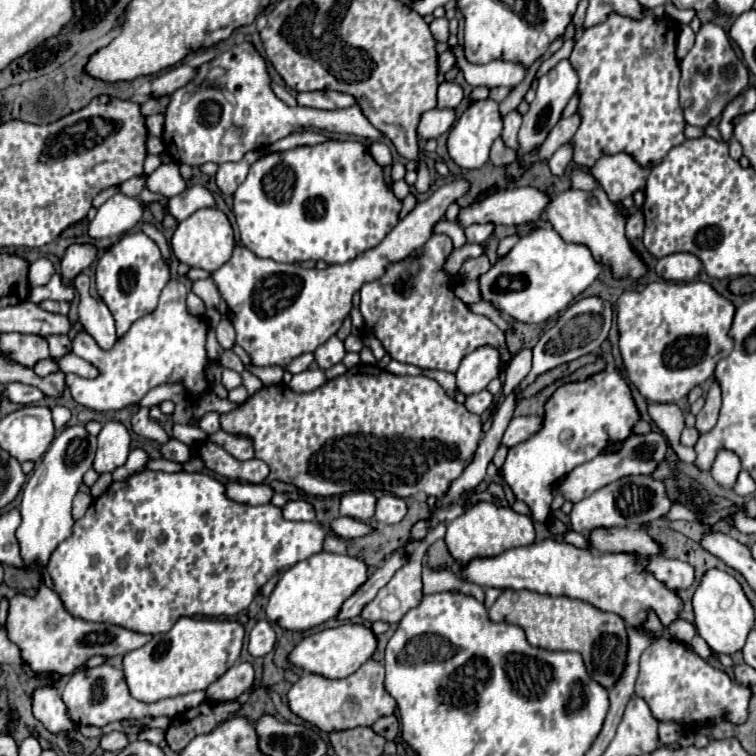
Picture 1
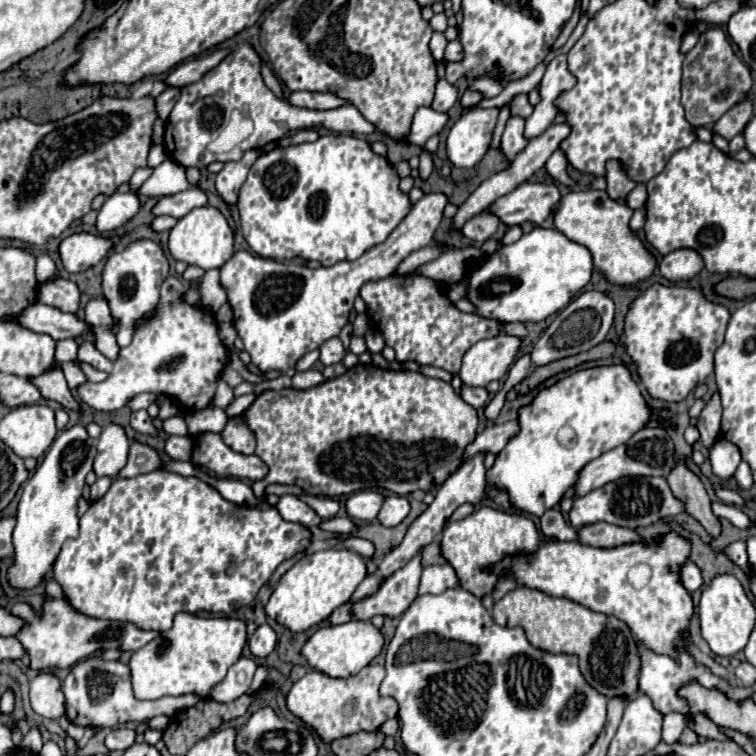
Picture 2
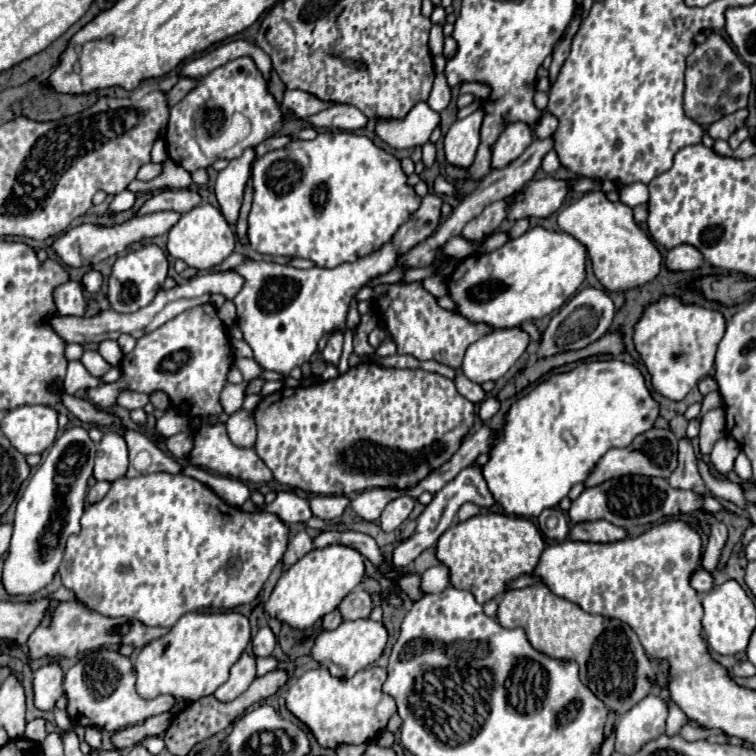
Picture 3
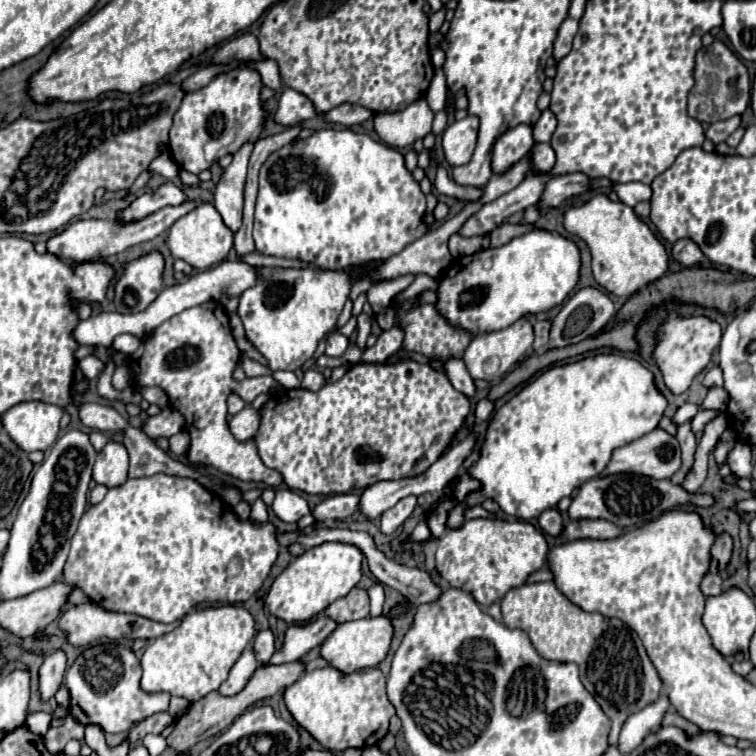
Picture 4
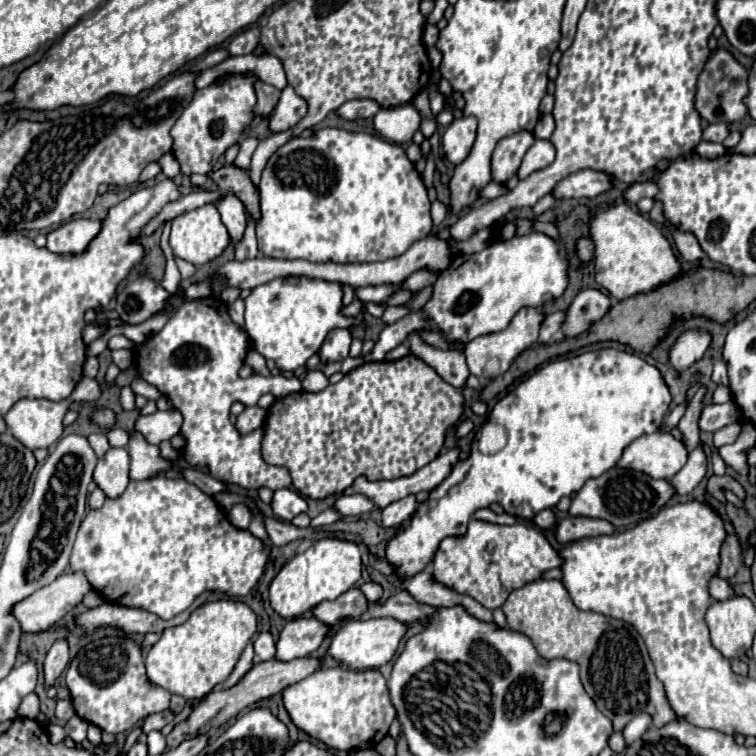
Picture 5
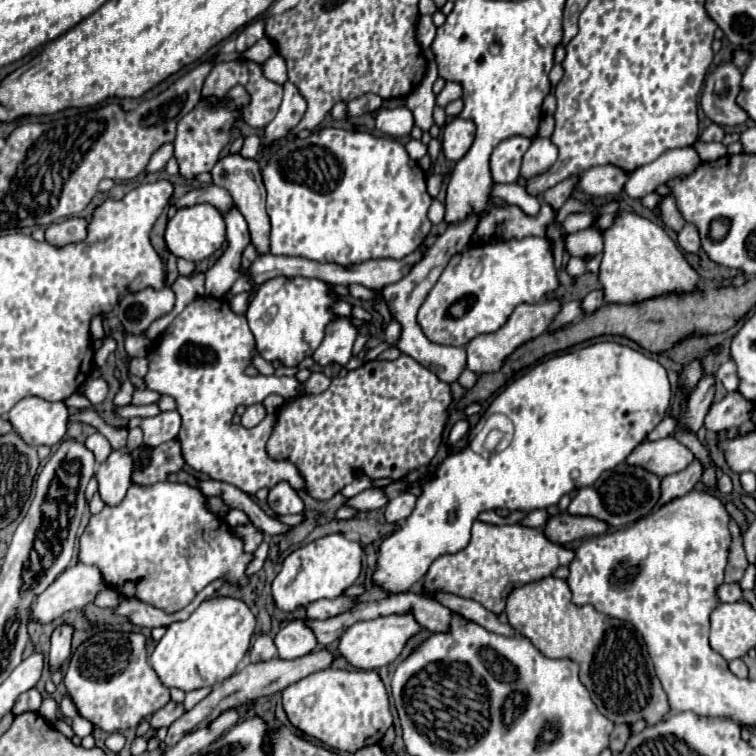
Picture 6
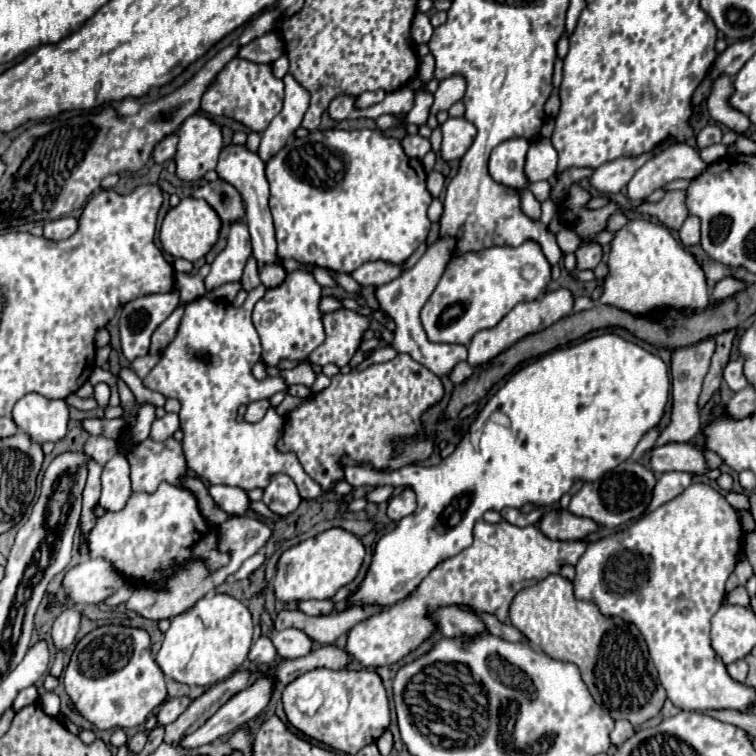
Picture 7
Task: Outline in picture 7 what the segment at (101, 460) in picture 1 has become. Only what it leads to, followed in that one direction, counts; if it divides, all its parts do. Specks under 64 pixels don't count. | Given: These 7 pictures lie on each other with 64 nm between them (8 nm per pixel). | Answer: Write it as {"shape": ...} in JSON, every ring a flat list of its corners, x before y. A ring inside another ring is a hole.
{"shape":[[118,452,110,462,104,464,102,472,102,498,100,506,104,510,122,510,132,496,130,490,130,468,128,460]]}

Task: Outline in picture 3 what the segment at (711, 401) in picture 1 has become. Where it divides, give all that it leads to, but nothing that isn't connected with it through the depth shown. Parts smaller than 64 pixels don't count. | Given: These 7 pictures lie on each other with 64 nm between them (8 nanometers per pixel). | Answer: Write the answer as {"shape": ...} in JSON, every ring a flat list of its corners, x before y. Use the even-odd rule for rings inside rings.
{"shape":[[724,408,710,410,702,416,702,426,700,426,700,436,698,436,698,446,700,446,700,456,710,454,712,446,716,444,718,438,726,434,724,426]]}

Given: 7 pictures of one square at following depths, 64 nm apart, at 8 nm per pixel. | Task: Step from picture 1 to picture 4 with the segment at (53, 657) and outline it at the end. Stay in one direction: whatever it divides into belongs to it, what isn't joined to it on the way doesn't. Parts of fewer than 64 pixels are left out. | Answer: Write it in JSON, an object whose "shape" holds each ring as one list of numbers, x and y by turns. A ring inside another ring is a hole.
{"shape":[[80,604,80,606,72,606,66,608,60,616,60,628,66,630,70,644,74,646,82,646,82,644,90,644,98,638,110,638,110,640,118,640,118,638,128,638,128,640,138,640,138,638,158,638,170,630,174,630,180,624,180,620,172,622,172,624,162,624,162,622,152,622,150,618,140,618,138,614,116,614,112,610,104,610,102,606,92,604]]}

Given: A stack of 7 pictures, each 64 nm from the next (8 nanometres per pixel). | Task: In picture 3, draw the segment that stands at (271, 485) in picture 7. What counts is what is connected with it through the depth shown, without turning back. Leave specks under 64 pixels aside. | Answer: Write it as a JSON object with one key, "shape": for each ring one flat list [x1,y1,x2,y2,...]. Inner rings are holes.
{"shape":[[278,492,276,500,272,504,266,506,268,512,276,514,282,522,292,524,292,522,306,522,312,512,310,512,310,504,308,500,300,498,294,492]]}

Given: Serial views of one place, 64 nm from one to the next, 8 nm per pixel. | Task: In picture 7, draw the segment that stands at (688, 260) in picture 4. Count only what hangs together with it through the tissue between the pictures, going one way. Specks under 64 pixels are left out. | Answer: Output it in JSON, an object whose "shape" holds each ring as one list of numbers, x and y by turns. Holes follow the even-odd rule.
{"shape":[[688,216,680,228,680,240,686,246,694,246,700,242,700,220,696,216]]}

